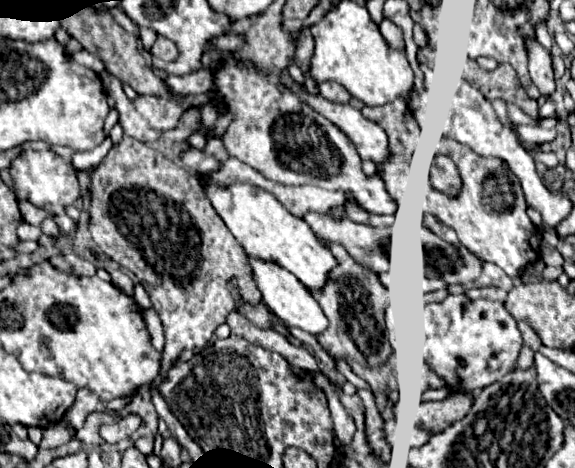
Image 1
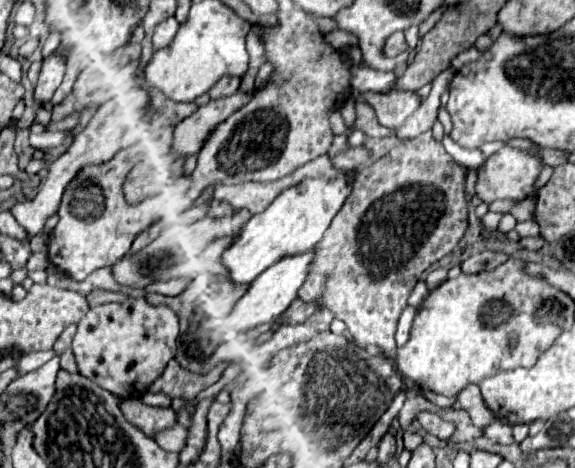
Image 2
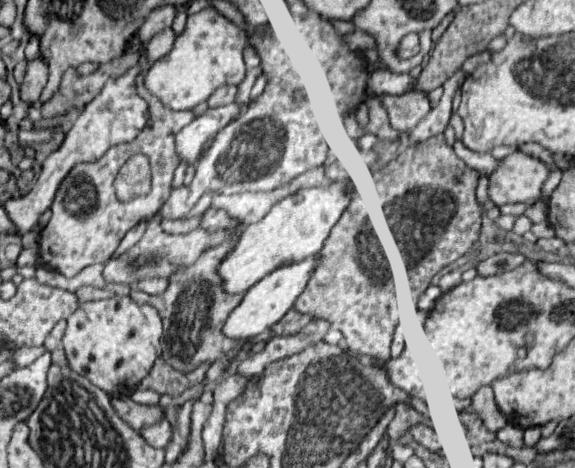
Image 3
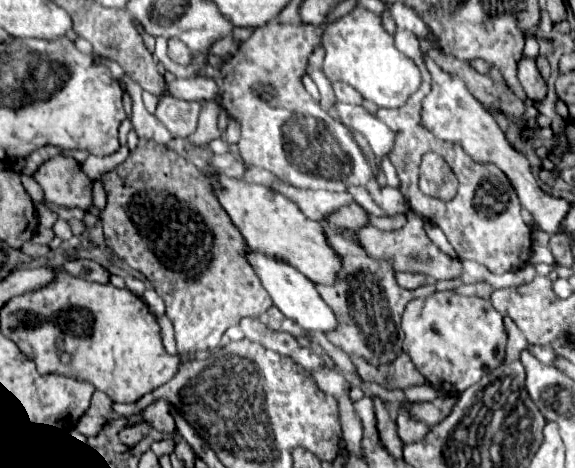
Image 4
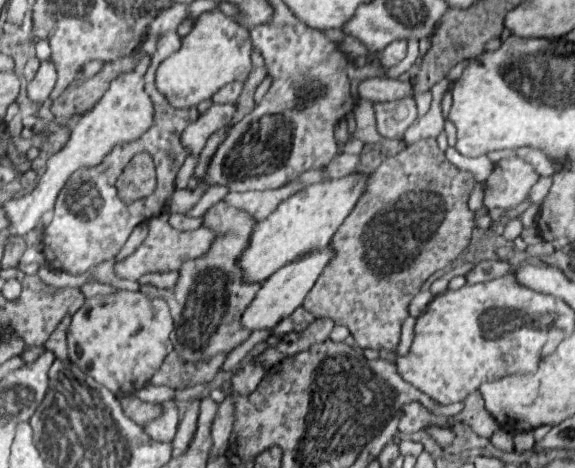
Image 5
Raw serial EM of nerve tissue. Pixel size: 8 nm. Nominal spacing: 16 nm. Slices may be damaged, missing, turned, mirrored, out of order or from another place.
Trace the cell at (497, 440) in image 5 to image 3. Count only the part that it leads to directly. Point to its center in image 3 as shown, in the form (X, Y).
(509, 435)

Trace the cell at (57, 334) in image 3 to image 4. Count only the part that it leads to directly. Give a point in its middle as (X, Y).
(516, 344)

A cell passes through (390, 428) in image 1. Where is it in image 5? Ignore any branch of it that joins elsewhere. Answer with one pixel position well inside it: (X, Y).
(164, 428)

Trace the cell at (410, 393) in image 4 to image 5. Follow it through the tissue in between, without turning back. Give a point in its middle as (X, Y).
(152, 394)

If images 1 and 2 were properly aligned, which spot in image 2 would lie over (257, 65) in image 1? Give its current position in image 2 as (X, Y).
(304, 60)

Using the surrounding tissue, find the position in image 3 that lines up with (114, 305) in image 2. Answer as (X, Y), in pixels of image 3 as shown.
(102, 303)

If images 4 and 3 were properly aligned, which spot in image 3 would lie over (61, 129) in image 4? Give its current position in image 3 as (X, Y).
(519, 126)

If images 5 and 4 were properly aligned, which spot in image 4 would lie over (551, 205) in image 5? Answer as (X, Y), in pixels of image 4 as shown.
(23, 205)

